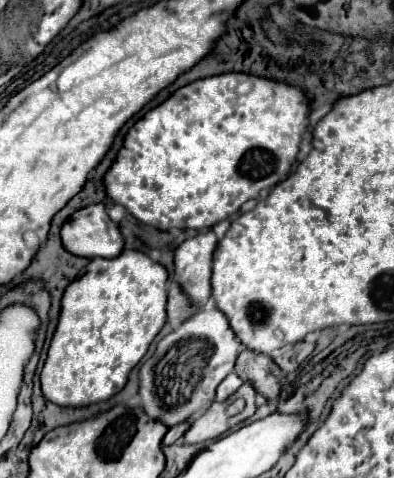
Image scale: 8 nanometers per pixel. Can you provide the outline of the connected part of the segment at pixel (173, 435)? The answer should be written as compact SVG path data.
M183 422L183 424L177 424L177 426L173 426L173 428L169 428L169 432L165 434L165 438L163 438L163 446L161 448L165 448L165 446L171 446L173 442L177 442L183 434L185 434L185 430L187 430L189 426L187 426L187 422Z

